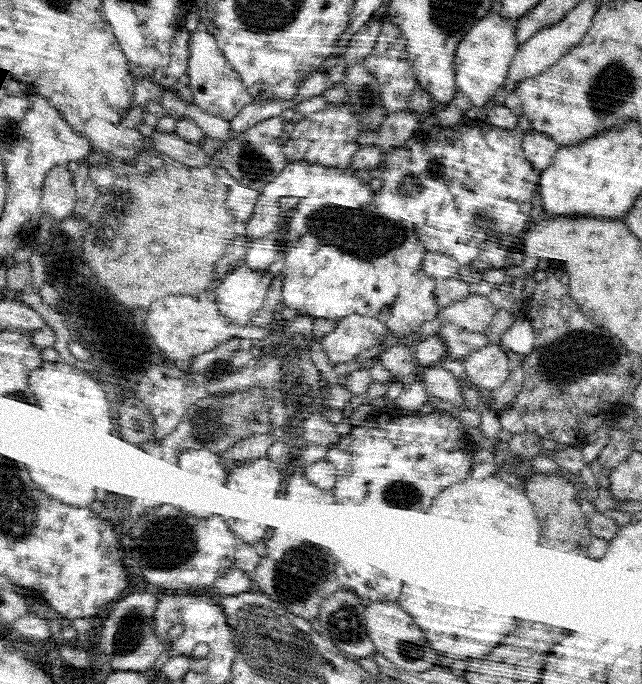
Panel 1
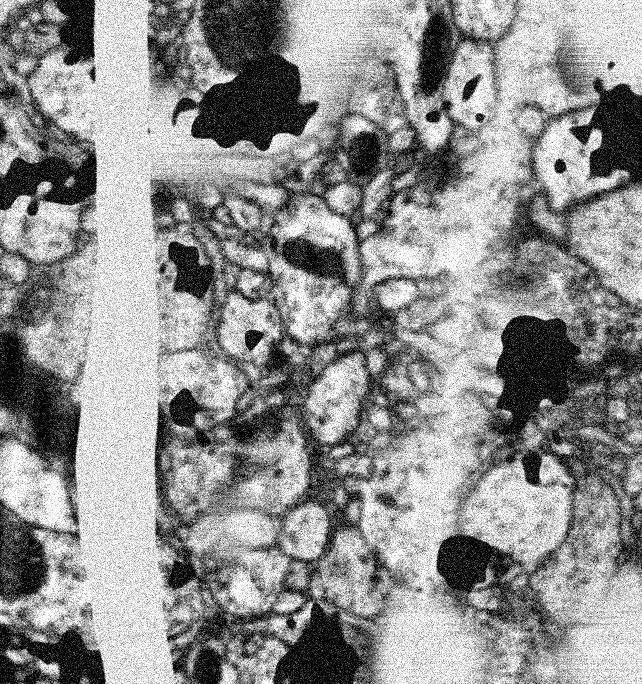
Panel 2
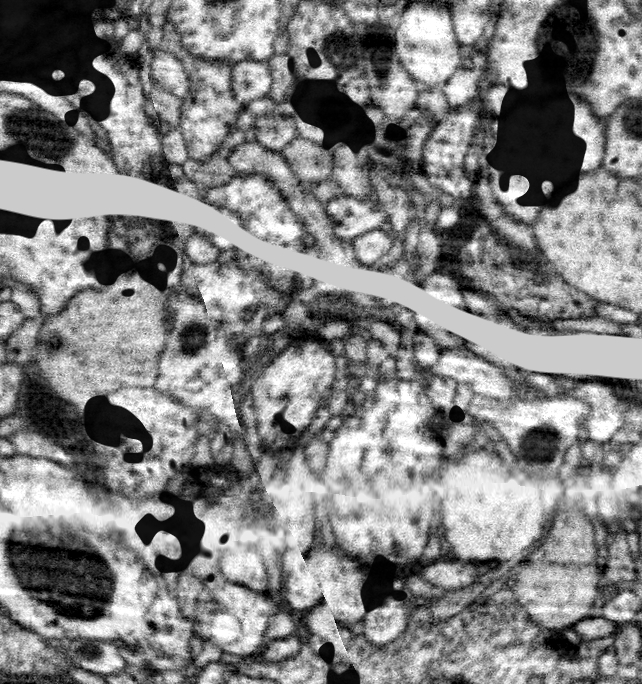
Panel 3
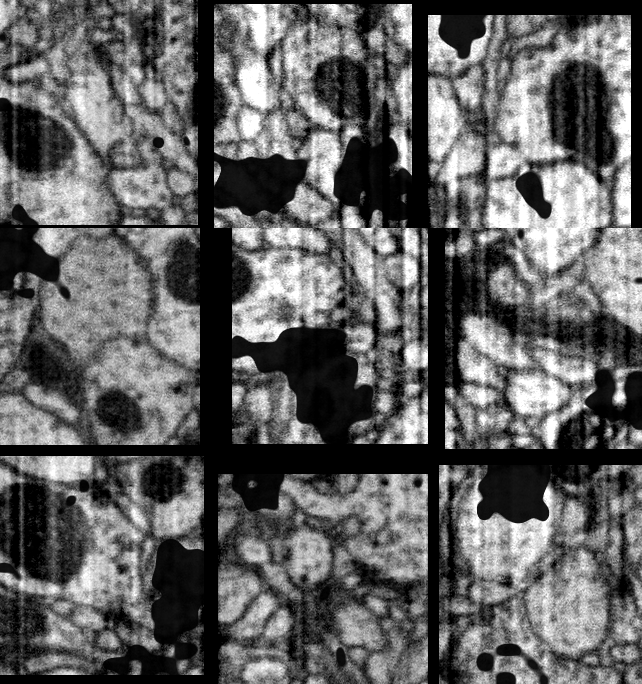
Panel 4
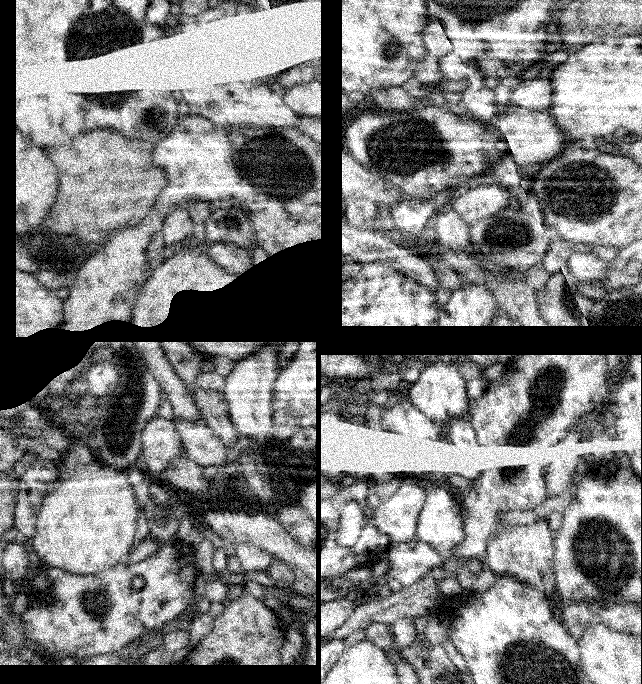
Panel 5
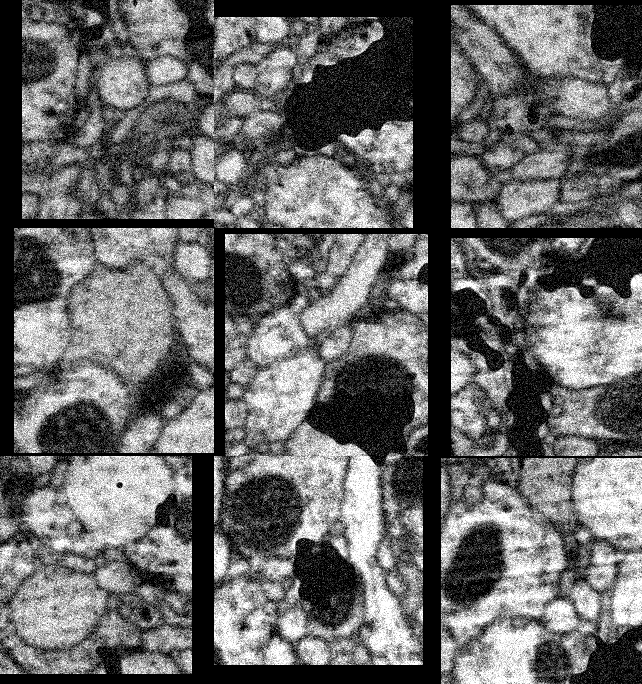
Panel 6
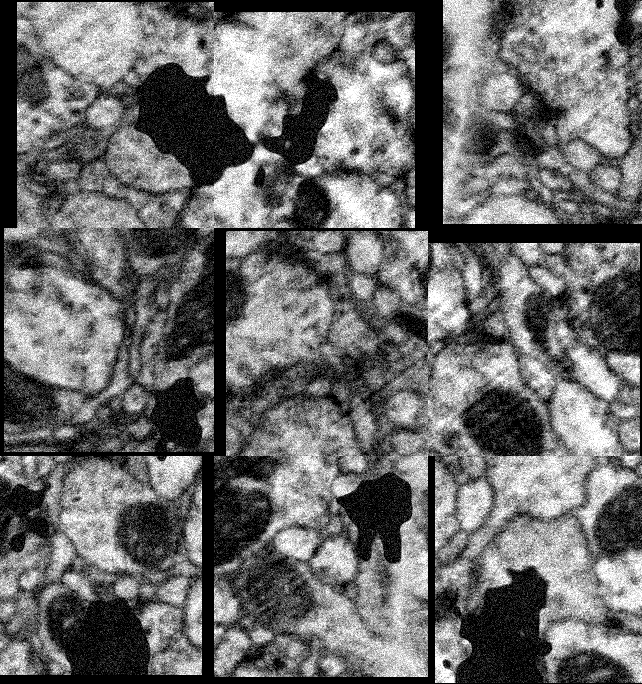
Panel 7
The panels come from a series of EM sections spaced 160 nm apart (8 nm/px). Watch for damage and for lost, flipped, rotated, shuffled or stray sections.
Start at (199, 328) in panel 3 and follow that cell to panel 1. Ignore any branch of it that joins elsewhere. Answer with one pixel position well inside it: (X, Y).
(242, 292)

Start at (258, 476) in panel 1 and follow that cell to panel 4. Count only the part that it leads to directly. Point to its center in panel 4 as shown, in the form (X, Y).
(308, 554)

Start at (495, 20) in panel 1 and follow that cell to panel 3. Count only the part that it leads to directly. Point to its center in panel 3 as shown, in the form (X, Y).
(425, 40)

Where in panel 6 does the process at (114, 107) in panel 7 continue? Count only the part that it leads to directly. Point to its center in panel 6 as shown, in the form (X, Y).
(120, 578)

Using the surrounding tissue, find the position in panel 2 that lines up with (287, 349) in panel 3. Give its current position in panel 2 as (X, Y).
(333, 369)

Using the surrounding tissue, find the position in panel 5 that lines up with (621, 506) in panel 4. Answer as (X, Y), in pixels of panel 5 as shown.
(58, 418)

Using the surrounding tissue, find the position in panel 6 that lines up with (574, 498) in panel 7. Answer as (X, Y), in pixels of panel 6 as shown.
(86, 255)

